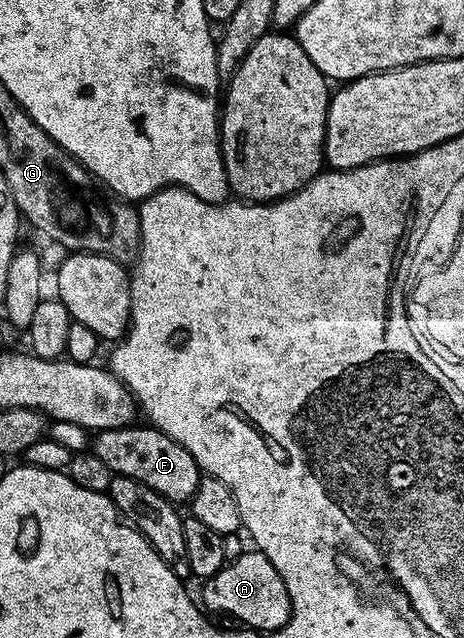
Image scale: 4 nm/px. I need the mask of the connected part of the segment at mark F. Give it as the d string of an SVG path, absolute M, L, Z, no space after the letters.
M147 423L99 430L91 438L90 452L98 455L98 459L102 459L102 463L106 463L106 467L110 467L115 476L138 479L138 483L146 483L150 491L158 491L158 495L173 503L191 502L199 491L202 470L194 455L190 455L190 451L186 451L182 443L174 443L170 435Z

